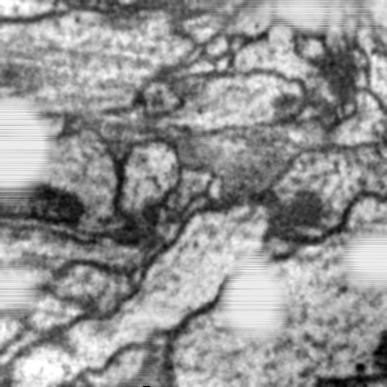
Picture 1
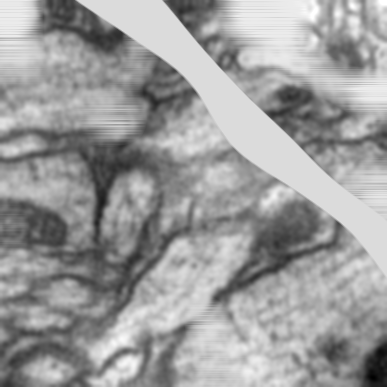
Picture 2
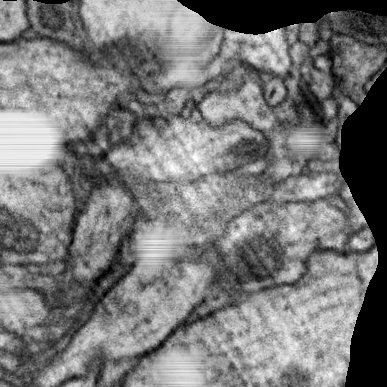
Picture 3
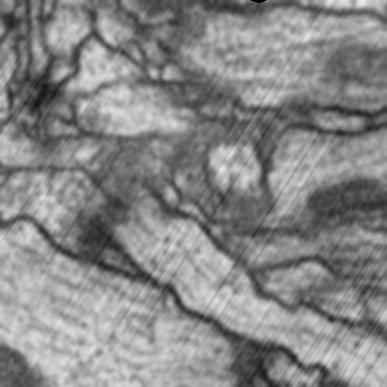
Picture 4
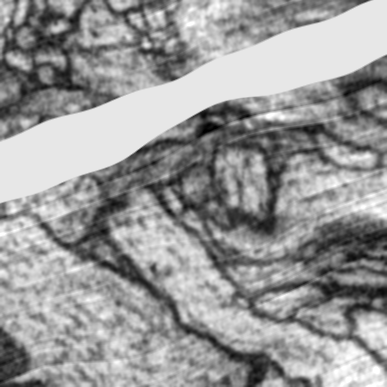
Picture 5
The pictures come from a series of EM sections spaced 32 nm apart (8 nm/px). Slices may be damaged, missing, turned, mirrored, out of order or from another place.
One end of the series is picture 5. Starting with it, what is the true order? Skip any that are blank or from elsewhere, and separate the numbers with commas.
5, 4, 1, 2, 3

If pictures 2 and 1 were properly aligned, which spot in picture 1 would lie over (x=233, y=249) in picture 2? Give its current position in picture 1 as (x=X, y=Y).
(x=242, y=238)

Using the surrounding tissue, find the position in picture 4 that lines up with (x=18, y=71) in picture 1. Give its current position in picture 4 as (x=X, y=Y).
(x=358, y=61)

